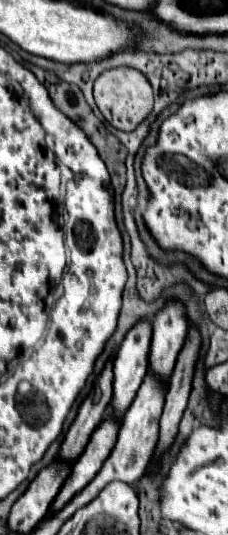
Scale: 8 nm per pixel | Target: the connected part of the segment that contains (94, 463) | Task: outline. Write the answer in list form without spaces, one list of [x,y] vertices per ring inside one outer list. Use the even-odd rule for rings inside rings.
[[[104,421],[92,433],[92,439],[90,439],[88,447],[84,449],[80,459],[74,463],[74,467],[72,467],[70,475],[66,477],[62,489],[54,497],[46,519],[50,519],[54,513],[58,513],[76,493],[80,493],[94,479],[96,471],[100,471],[104,459],[108,457],[108,451],[112,451],[112,443],[116,441],[116,431],[118,431],[118,423]]]

